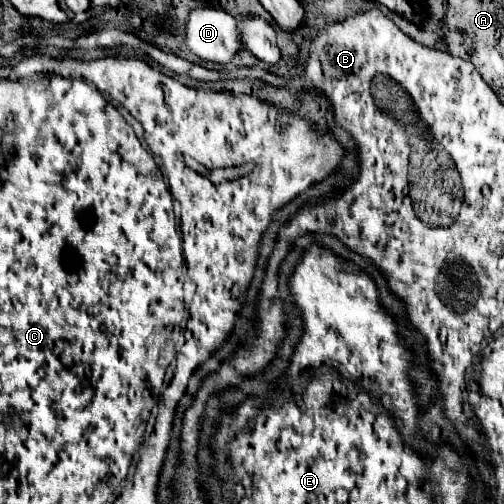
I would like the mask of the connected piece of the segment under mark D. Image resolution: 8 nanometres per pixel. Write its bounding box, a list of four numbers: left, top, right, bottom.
[186,10,244,66]

